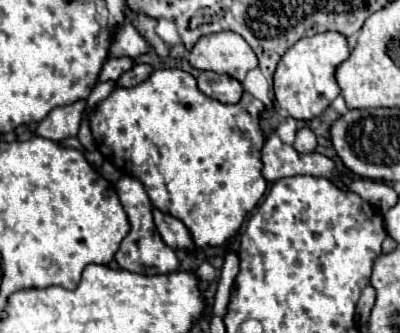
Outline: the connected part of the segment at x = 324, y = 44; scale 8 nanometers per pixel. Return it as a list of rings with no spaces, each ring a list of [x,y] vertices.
[[[322,32],[310,38],[298,40],[278,62],[276,74],[274,74],[274,92],[276,92],[276,106],[296,118],[296,120],[312,120],[314,116],[320,116],[330,102],[340,94],[340,88],[334,78],[334,70],[340,62],[344,62],[350,56],[348,40],[340,32]]]

